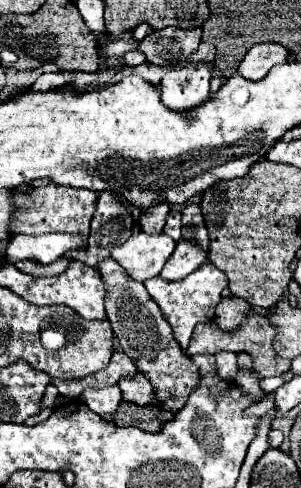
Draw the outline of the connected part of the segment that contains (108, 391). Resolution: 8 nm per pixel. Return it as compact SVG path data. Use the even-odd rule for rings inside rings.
M118 385L104 387L104 389L84 389L82 399L96 415L104 417L104 415L110 415L118 407L118 403L122 401L122 393Z

